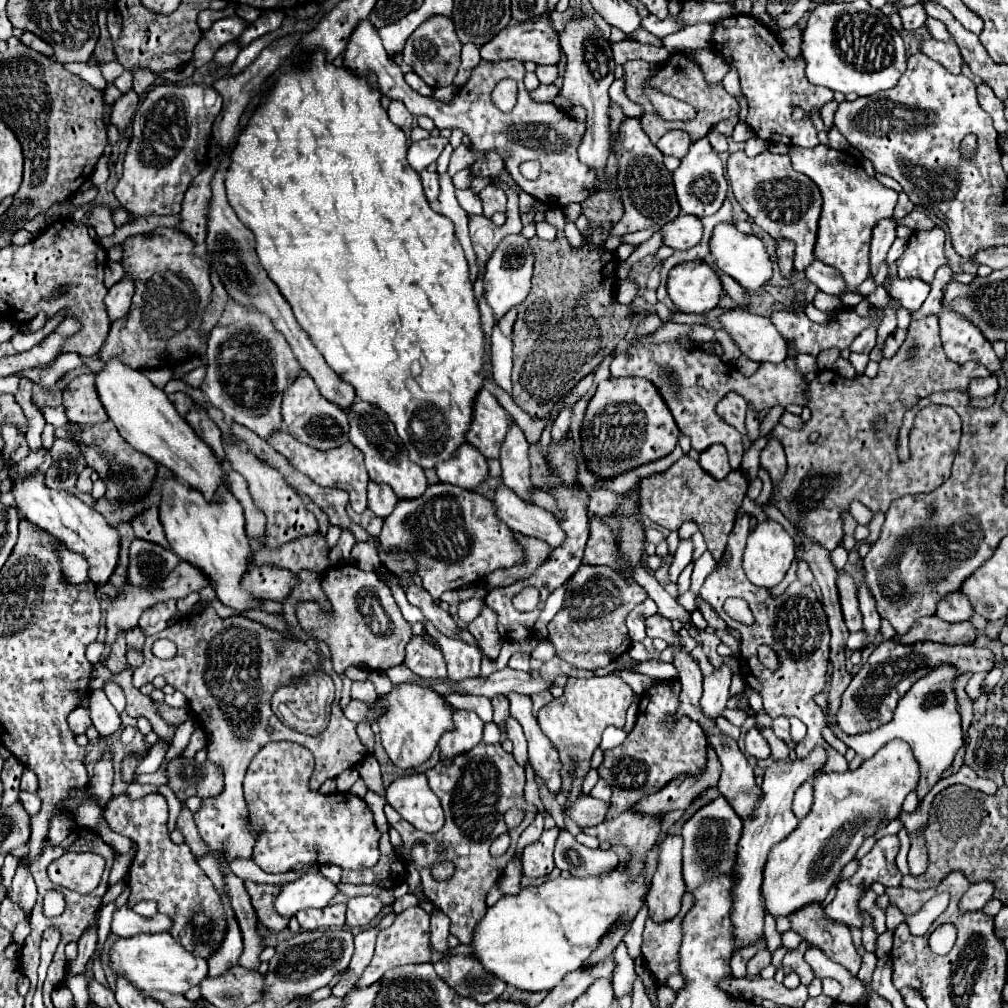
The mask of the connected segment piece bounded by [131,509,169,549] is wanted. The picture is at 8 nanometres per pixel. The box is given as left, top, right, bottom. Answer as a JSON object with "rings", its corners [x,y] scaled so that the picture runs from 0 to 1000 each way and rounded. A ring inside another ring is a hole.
{"rings":[[[146,505],[142,507],[140,511],[136,511],[132,515],[132,525],[134,525],[134,533],[136,535],[142,535],[142,537],[150,537],[150,539],[156,539],[156,541],[162,541],[168,545],[168,539],[164,535],[164,527],[160,523],[160,517],[158,517],[158,509],[156,505]]]}

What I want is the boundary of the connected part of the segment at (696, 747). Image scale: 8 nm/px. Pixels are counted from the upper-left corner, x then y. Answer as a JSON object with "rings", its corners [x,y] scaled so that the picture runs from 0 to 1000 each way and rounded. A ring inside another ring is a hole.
{"rings":[[[656,676],[654,680],[644,684],[634,697],[634,711],[626,729],[614,741],[600,745],[598,757],[594,761],[594,771],[600,773],[608,783],[602,813],[628,803],[638,791],[652,787],[674,769],[697,767],[697,761],[701,757],[701,733],[697,723],[680,709],[670,713],[666,725],[660,723],[660,713],[672,709],[674,688],[674,676]]]}

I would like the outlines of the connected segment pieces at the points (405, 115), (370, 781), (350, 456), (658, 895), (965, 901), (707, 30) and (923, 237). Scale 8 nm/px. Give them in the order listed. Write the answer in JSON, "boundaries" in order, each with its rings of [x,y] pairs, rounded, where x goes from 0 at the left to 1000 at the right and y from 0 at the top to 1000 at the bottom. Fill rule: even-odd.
{"boundaries":[[[[388,100],[386,104],[386,118],[394,124],[394,126],[408,126],[410,124],[410,114],[404,110],[404,106],[400,106],[400,102],[396,100]]],[[[364,749],[364,751],[354,759],[354,765],[356,765],[358,773],[364,777],[366,783],[382,789],[382,783],[380,783],[380,777],[378,777],[378,763],[376,763],[376,757],[374,757],[374,753],[372,753],[370,749]]],[[[275,428],[273,432],[269,432],[265,436],[265,439],[273,447],[283,451],[293,465],[297,465],[299,469],[309,473],[314,481],[342,485],[346,489],[346,493],[348,493],[346,501],[348,501],[348,505],[352,509],[360,509],[364,505],[364,479],[366,479],[366,471],[364,471],[364,465],[362,465],[362,459],[360,459],[360,449],[350,439],[342,439],[342,441],[338,441],[334,445],[328,445],[328,447],[316,447],[316,445],[311,445],[307,441],[297,439],[285,428]]],[[[666,828],[654,838],[654,858],[642,888],[644,912],[650,916],[668,912],[676,902],[676,892],[680,886],[680,874],[676,868],[676,840],[678,832]]],[[[973,874],[973,876],[963,878],[959,882],[959,886],[951,892],[951,904],[953,906],[971,904],[983,892],[983,886],[985,886],[985,878],[979,876],[979,874]]],[[[689,23],[660,37],[658,43],[660,43],[660,49],[666,53],[680,51],[680,49],[705,49],[707,47],[705,35],[707,35],[705,23]]],[[[934,225],[906,231],[896,255],[890,259],[892,275],[894,277],[910,275],[918,281],[924,281],[928,269],[941,261],[936,251],[936,243],[938,243],[938,231]]]]}

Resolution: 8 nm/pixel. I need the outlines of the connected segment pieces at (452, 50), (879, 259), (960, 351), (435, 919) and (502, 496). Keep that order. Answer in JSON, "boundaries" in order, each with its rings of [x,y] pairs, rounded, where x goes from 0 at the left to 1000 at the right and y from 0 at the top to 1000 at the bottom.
{"boundaries":[[[[432,15],[430,19],[424,19],[416,31],[412,31],[400,49],[400,61],[426,84],[426,86],[445,86],[449,84],[449,76],[453,72],[453,66],[457,63],[457,43],[451,35],[449,21],[439,15]]],[[[874,217],[866,227],[866,239],[864,239],[864,271],[868,273],[872,263],[878,259],[880,249],[884,247],[884,241],[888,239],[888,217]]],[[[936,305],[936,309],[932,311],[932,326],[936,346],[943,358],[969,358],[977,362],[985,372],[991,370],[993,358],[987,352],[983,340],[971,328],[971,324],[967,324],[967,320],[963,320],[943,305]]],[[[434,902],[428,908],[428,939],[438,947],[445,947],[443,930],[445,930],[445,912],[441,906]]],[[[495,481],[491,501],[495,515],[503,519],[511,529],[539,535],[547,543],[559,541],[561,527],[555,523],[553,515],[545,507],[517,497],[505,483]]]]}

